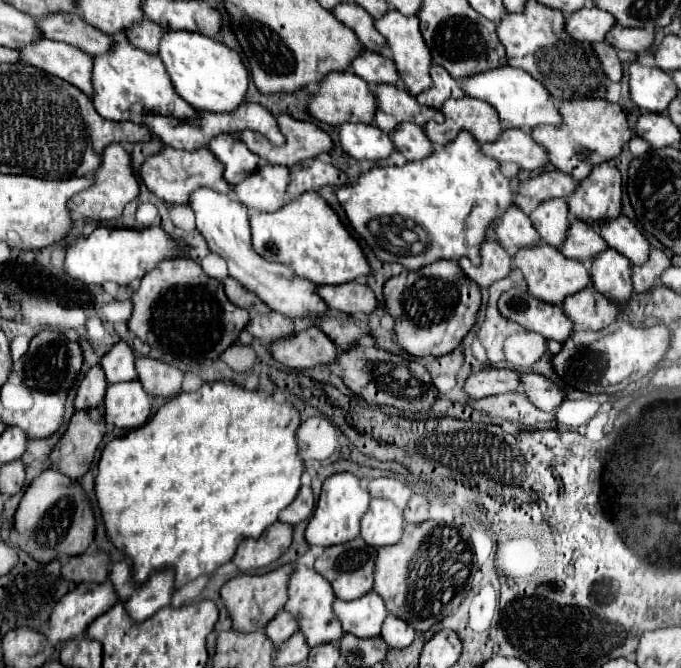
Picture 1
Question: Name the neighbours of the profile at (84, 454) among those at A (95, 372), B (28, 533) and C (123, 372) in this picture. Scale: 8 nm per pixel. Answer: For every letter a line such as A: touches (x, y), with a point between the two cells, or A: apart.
A: touches (88, 408)
B: touches (65, 474)
C: apart

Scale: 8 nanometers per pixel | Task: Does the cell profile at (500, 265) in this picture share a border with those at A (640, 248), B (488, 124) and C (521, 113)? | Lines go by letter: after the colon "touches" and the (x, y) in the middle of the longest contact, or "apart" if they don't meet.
A: apart
B: apart
C: apart

